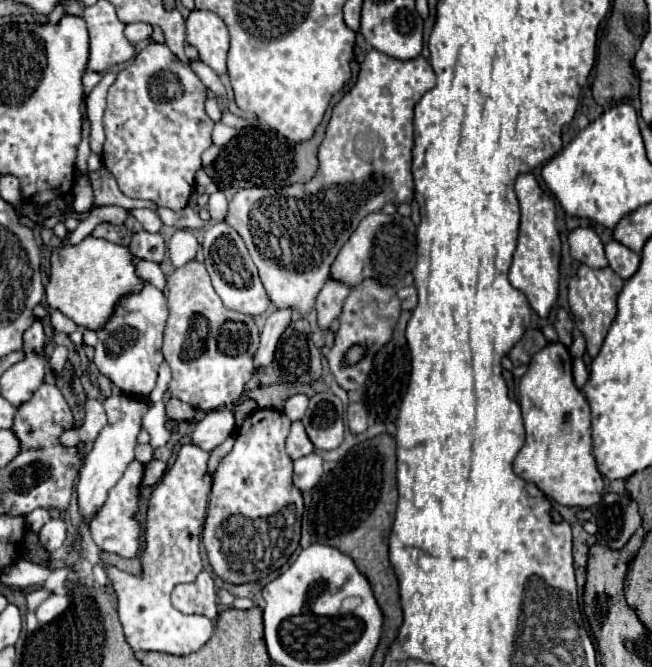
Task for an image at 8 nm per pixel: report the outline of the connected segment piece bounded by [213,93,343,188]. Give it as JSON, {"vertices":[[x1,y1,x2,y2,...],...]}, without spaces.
{"vertices":[[338,93,331,99,330,105,325,112,321,126,317,128,315,136,307,142,287,142,283,136,277,136,275,130,269,128,261,128,261,126,251,126,251,128,243,128,239,136,235,136,229,144,223,146,223,152,217,156,217,168,213,162,213,180,217,182,219,188,251,188,251,186,265,186,265,188,283,188,289,184,303,184,309,182,317,168,319,168,319,160,317,160,317,150,325,138,325,128,329,124,331,111,335,104,342,98,342,93]]}

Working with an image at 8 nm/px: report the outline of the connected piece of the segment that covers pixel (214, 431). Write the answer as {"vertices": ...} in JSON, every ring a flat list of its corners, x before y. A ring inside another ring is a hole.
{"vertices":[[219,408,219,410,207,412,205,418,201,422,197,422,191,438,199,448,211,452,219,444,223,444,233,434,233,430,235,430,233,410]]}

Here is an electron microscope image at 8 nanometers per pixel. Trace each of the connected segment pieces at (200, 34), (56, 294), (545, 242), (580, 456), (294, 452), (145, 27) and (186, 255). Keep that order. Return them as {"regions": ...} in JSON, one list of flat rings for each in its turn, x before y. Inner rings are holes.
{"regions":[[[191,10,187,20,187,42,199,50,201,60,217,74,225,74,229,32,225,22,209,10]],[[87,236,79,244,63,242,51,252,51,276,47,284,47,304,57,308,77,326,101,330,107,318,113,314,115,304,123,294,139,290,143,284,135,276,131,266,131,252,125,246,117,246,103,238]],[[531,172,519,174,515,180,515,194,521,206,521,226,519,226,519,240,517,250,513,254,513,264,509,270,509,282,521,290,531,308,539,316,547,316,551,306,557,300,559,290,559,254,561,254,561,240,555,228,555,202,551,196,543,194,539,182]],[[561,342,547,344,533,354,529,370,519,382,519,404,527,440,513,462,513,472,539,486,549,500,589,508,601,500,605,482,593,456,589,402,573,382,571,360,569,350]],[[297,420,291,424,291,432,287,436,287,454,295,460,295,458,301,458,301,456,307,456,315,450,313,442,309,440,303,424]],[[137,22,137,24,126,25,124,33,131,44,137,44,141,40,147,40,151,36,151,24,145,22]],[[177,230,171,236,169,246,167,246,169,258,171,258,173,266,179,268,179,266,191,262,197,256,197,246,199,246,199,242,197,242,197,238,189,230]]]}

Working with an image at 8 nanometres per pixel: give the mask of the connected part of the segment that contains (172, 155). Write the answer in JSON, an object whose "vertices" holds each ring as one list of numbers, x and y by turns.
{"vertices":[[151,42,119,72,107,92,103,116,107,140,101,158,125,196,151,200,171,210,187,206,201,154,213,144,213,122,205,112,205,100,207,88,199,76,165,42]]}

